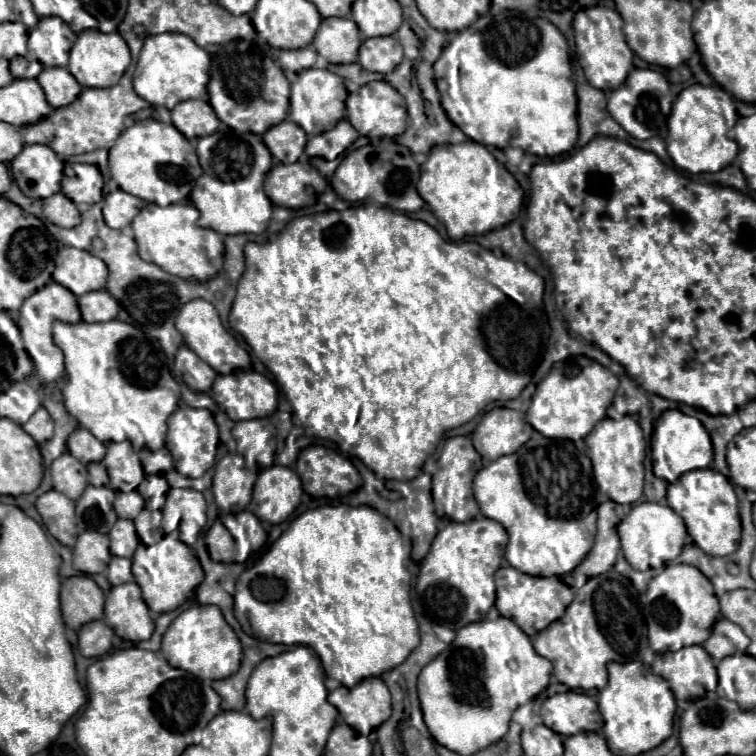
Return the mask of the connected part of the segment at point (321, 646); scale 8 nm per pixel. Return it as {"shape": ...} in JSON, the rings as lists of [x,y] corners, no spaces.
{"shape":[[[340,504],[308,510],[252,568],[242,572],[234,594],[235,617],[243,630],[259,640],[314,648],[326,676],[356,686],[362,678],[380,676],[402,664],[418,646],[418,624],[410,606],[410,548],[412,542],[374,508]]]}

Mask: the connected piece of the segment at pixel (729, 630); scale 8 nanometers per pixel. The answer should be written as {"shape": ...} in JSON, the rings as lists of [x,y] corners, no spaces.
{"shape":[[[722,618],[714,624],[710,638],[702,646],[714,660],[722,660],[736,652],[740,652],[740,654],[746,652],[748,644],[750,644],[750,638],[742,632],[742,628],[738,624]]]}

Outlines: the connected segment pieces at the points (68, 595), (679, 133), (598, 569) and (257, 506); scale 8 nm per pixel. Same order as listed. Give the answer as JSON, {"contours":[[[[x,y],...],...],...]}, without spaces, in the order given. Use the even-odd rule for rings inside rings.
{"contours":[[[[70,576],[60,592],[62,616],[66,626],[78,630],[86,622],[104,618],[104,592],[88,576]]],[[[692,84],[680,92],[678,100],[672,106],[672,114],[668,118],[668,135],[666,137],[667,152],[674,164],[686,172],[718,172],[726,168],[738,154],[738,144],[728,138],[728,130],[732,130],[726,122],[736,124],[738,114],[734,108],[734,100],[720,86],[702,86]],[[702,88],[706,92],[702,92]],[[706,94],[706,104],[704,104]]],[[[604,502],[598,506],[596,542],[586,560],[570,574],[563,576],[565,583],[571,582],[576,587],[582,587],[592,576],[604,574],[614,566],[616,556],[620,552],[620,542],[616,534],[618,522],[620,518],[614,512],[614,502]]],[[[274,464],[258,474],[248,510],[262,522],[280,524],[300,504],[302,482],[292,468]]]]}

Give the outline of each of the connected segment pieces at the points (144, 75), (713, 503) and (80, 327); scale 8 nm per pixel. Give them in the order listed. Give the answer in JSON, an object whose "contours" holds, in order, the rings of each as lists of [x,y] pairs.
{"contours":[[[[166,32],[148,36],[144,40],[140,58],[134,72],[134,90],[152,106],[164,106],[172,110],[178,102],[190,98],[204,98],[210,80],[210,54],[200,48],[190,36],[178,32]]],[[[712,468],[692,470],[690,474],[682,474],[678,482],[668,486],[666,502],[678,516],[684,518],[688,534],[706,554],[730,556],[738,548],[740,530],[742,530],[738,514],[738,498],[724,474]]],[[[120,320],[108,322],[78,322],[66,324],[54,322],[54,344],[62,348],[66,358],[66,382],[62,386],[66,410],[80,422],[82,428],[90,430],[100,442],[124,442],[128,440],[138,452],[142,448],[160,450],[166,436],[166,418],[176,410],[180,400],[180,386],[172,378],[166,356],[160,344],[148,338],[136,326]]]]}

